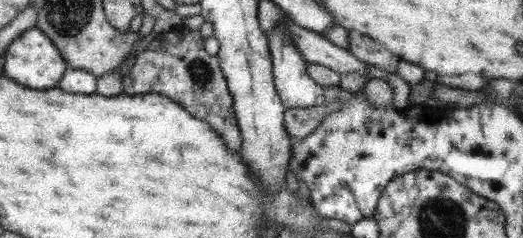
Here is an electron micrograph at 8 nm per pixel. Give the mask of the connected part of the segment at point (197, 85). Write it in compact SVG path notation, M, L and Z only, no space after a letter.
M184 25L175 29L175 31L160 33L149 42L142 52L135 55L133 64L129 67L127 73L121 75L122 89L120 93L168 96L169 99L175 100L185 111L188 111L189 115L204 120L205 124L209 124L209 128L213 129L213 132L221 135L228 148L231 148L232 151L239 151L242 145L242 135L240 134L240 125L238 125L235 116L231 92L228 91L227 80L220 70L217 56L205 53L203 41L204 39L200 36L198 30L190 30Z

